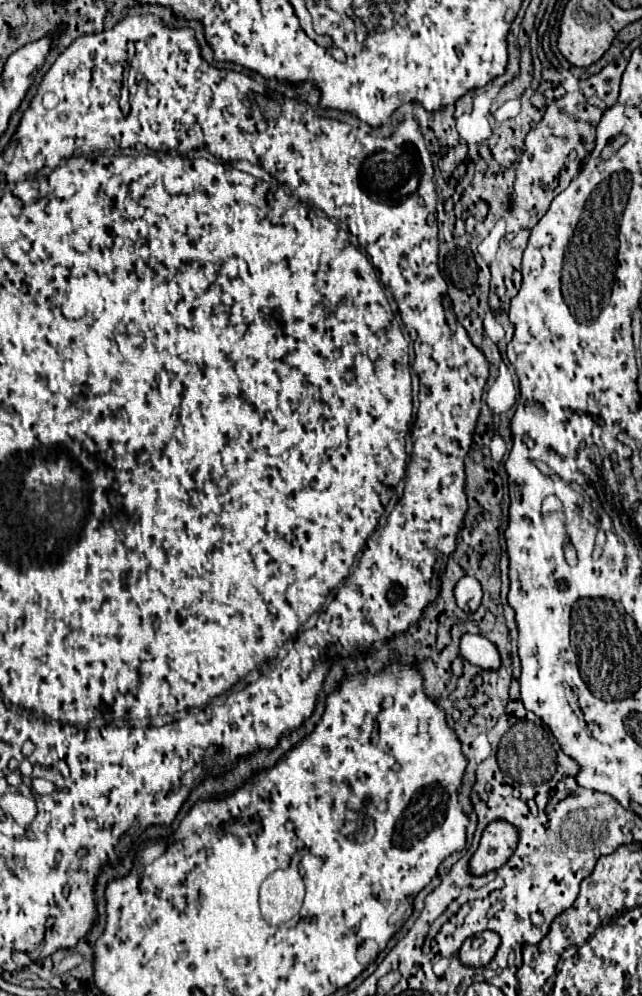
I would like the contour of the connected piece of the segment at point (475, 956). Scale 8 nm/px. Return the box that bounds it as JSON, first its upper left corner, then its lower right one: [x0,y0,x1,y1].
[460,931,500,967]

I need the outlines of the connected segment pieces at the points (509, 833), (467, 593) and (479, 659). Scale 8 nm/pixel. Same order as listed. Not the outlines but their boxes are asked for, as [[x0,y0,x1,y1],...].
[[470,821,518,875],[454,577,482,613],[460,633,500,669]]

